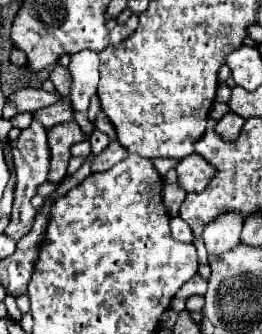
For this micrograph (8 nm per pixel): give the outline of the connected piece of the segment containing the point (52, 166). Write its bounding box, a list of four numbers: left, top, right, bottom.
[47,120,85,182]

